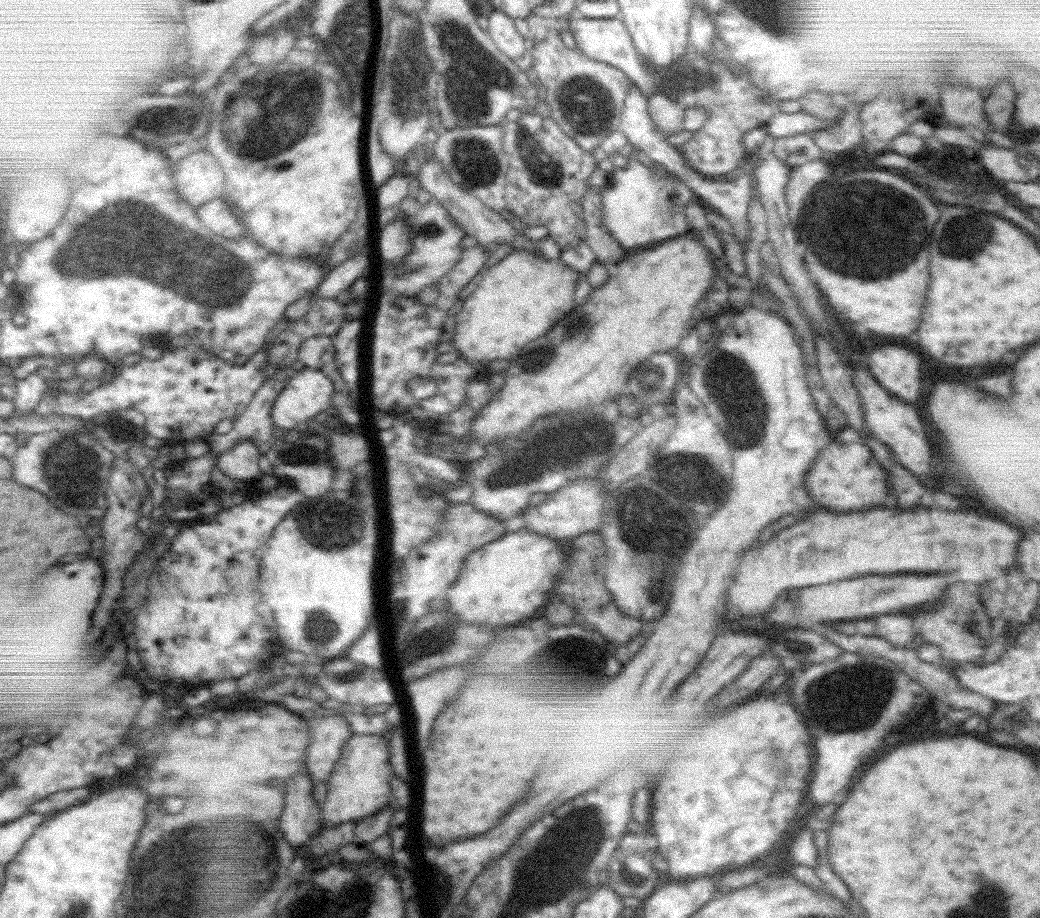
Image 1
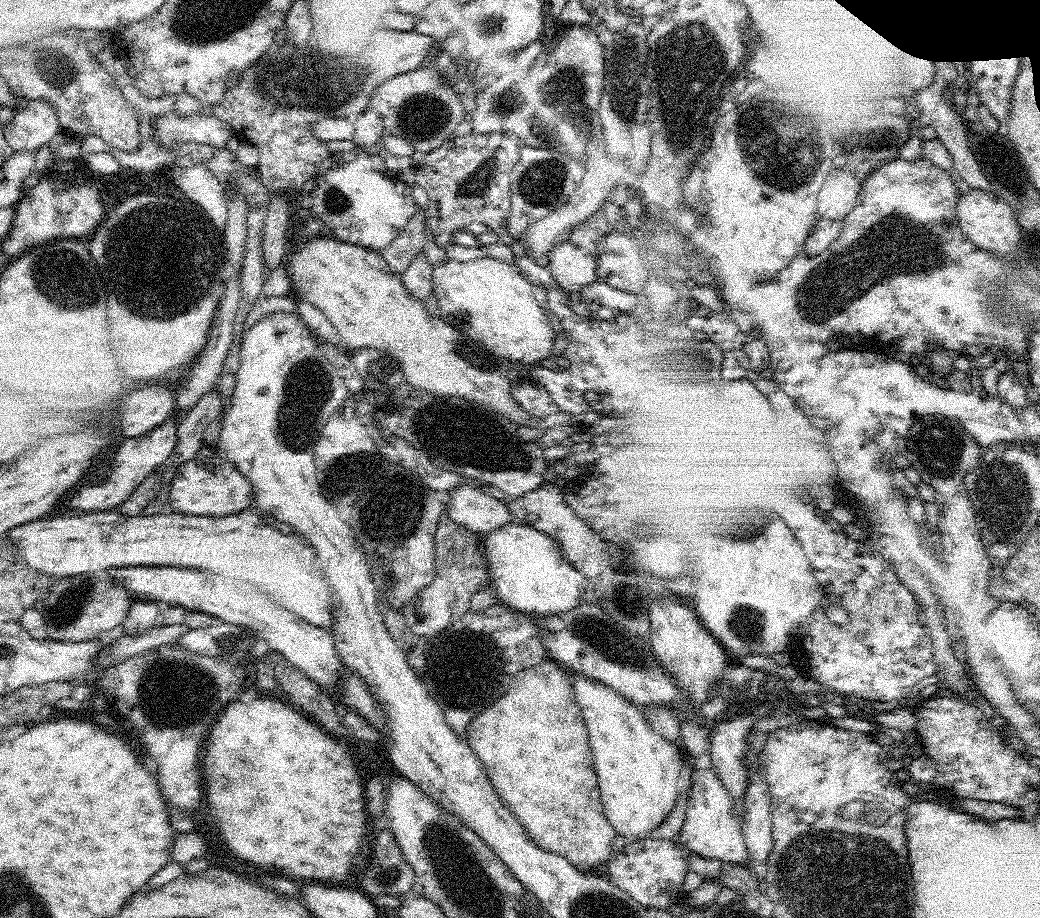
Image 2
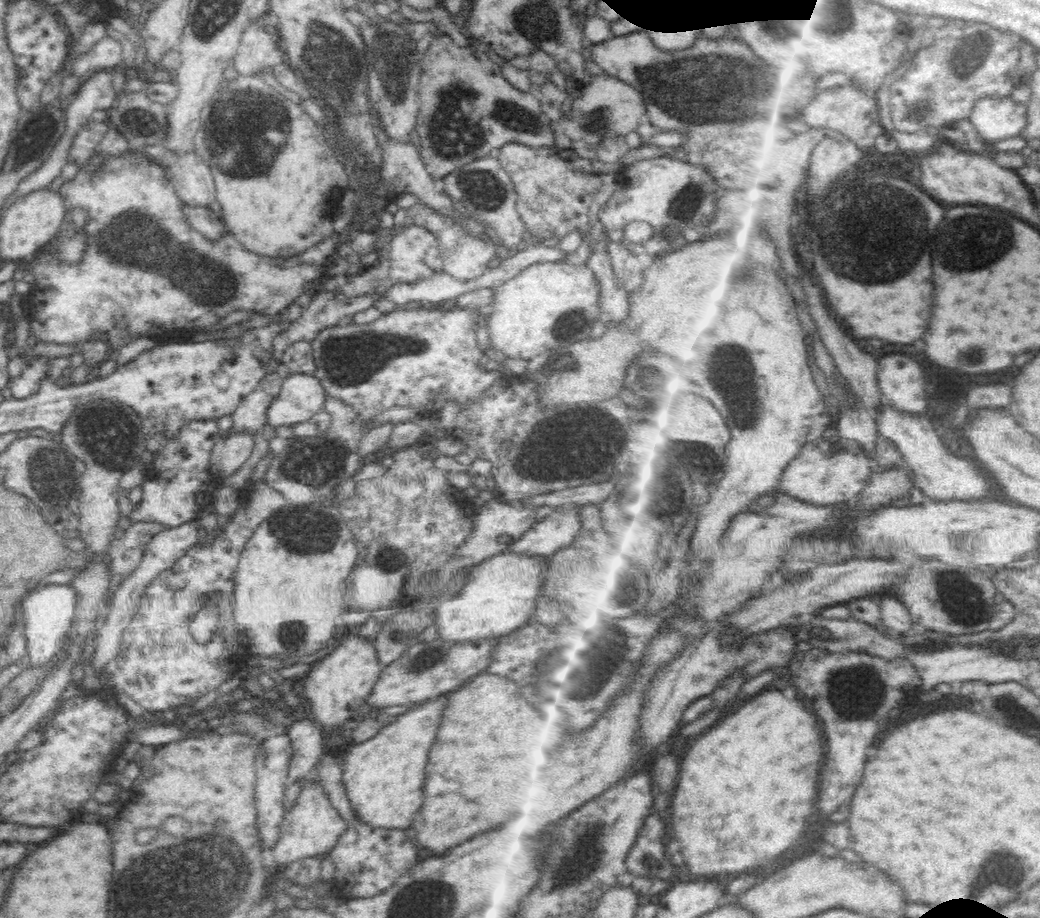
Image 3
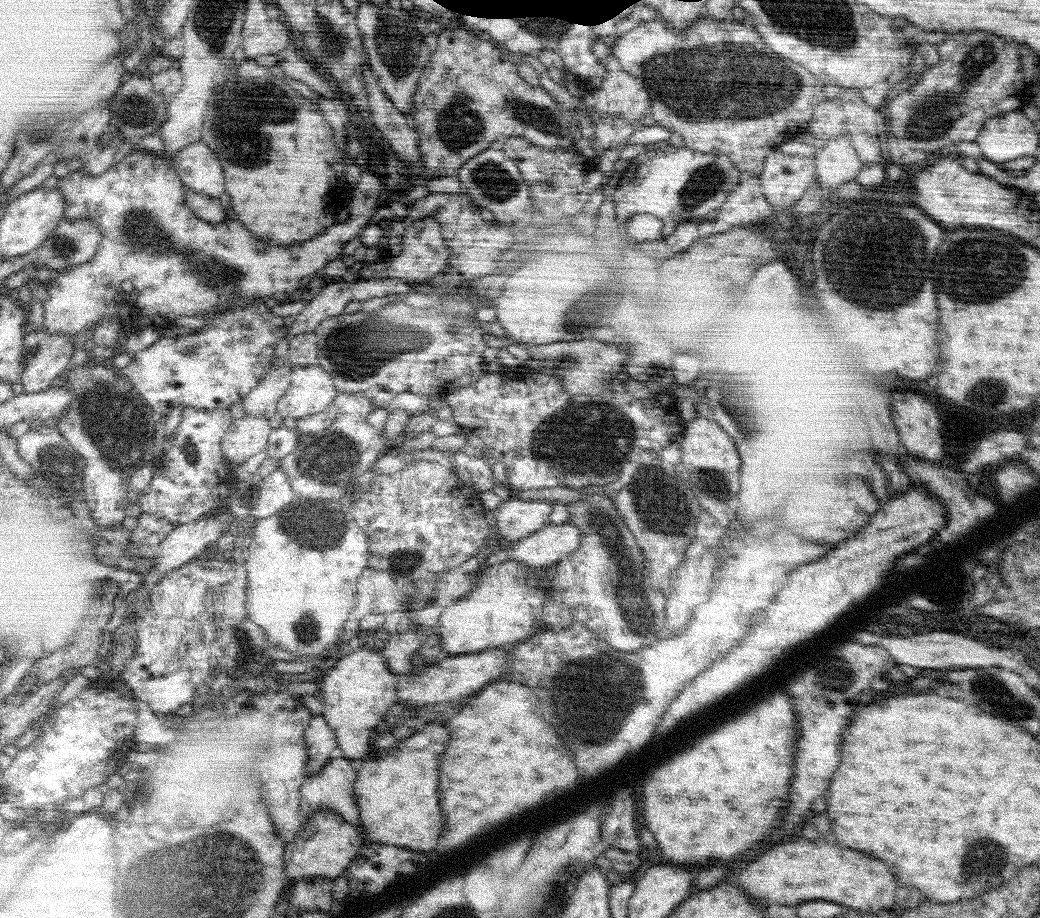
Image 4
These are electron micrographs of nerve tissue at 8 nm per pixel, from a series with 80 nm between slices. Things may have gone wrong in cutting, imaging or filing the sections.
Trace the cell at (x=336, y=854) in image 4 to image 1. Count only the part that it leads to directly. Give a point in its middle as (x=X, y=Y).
(x=360, y=786)

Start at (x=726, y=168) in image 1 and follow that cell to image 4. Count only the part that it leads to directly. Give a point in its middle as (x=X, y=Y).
(x=718, y=85)

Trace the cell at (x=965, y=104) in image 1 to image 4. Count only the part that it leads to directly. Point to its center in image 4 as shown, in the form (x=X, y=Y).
(x=1012, y=136)

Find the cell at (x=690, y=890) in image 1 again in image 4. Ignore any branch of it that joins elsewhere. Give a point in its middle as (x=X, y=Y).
(x=662, y=889)

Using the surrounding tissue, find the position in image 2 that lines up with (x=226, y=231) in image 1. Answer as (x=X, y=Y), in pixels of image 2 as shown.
(x=814, y=253)

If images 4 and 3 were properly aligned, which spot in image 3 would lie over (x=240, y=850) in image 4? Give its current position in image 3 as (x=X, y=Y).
(x=228, y=847)

